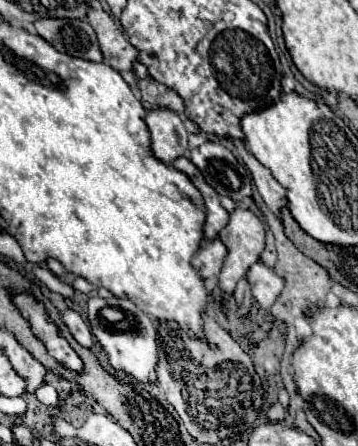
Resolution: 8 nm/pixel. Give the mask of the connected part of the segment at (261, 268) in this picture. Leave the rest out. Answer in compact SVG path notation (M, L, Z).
M260 261L248 269L246 277L252 285L252 295L258 299L258 303L266 309L272 307L272 303L276 301L276 297L280 295L282 287L284 287L284 279L280 275L276 275L272 267L268 267Z

